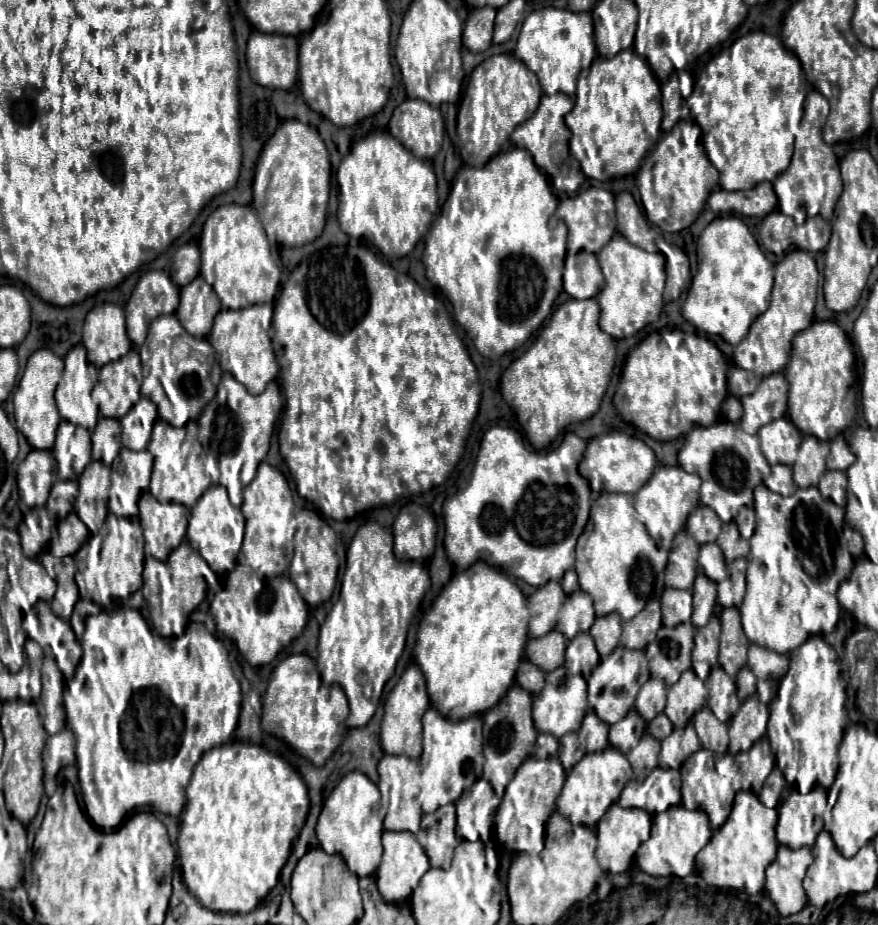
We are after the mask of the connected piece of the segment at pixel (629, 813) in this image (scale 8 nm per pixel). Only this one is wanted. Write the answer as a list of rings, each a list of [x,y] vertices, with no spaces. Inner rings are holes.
[[[612,804],[608,812],[600,818],[598,822],[598,850],[596,858],[602,870],[618,874],[626,872],[638,846],[650,838],[650,826],[652,826],[652,816],[640,808],[622,808],[618,804]]]

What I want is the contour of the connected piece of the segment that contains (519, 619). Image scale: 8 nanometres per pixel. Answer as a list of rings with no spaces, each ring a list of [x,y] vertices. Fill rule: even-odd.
[[[474,564],[468,570],[452,576],[452,580],[444,586],[430,610],[420,620],[414,646],[414,658],[426,678],[432,708],[436,708],[448,720],[462,720],[496,706],[504,692],[508,692],[508,688],[514,684],[526,640],[526,596],[506,574],[488,564]]]

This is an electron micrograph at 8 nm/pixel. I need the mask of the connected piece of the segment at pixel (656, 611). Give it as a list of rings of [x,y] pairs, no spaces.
[[[655,598],[647,602],[642,612],[624,624],[621,645],[628,649],[644,649],[644,646],[655,640],[661,625],[661,604]]]

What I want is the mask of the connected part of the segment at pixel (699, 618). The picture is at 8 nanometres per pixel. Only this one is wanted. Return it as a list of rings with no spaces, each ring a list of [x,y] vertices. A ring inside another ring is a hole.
[[[698,574],[696,582],[694,582],[694,612],[692,612],[692,624],[696,628],[704,626],[712,612],[714,612],[714,604],[716,604],[716,582],[708,580],[708,576]]]

